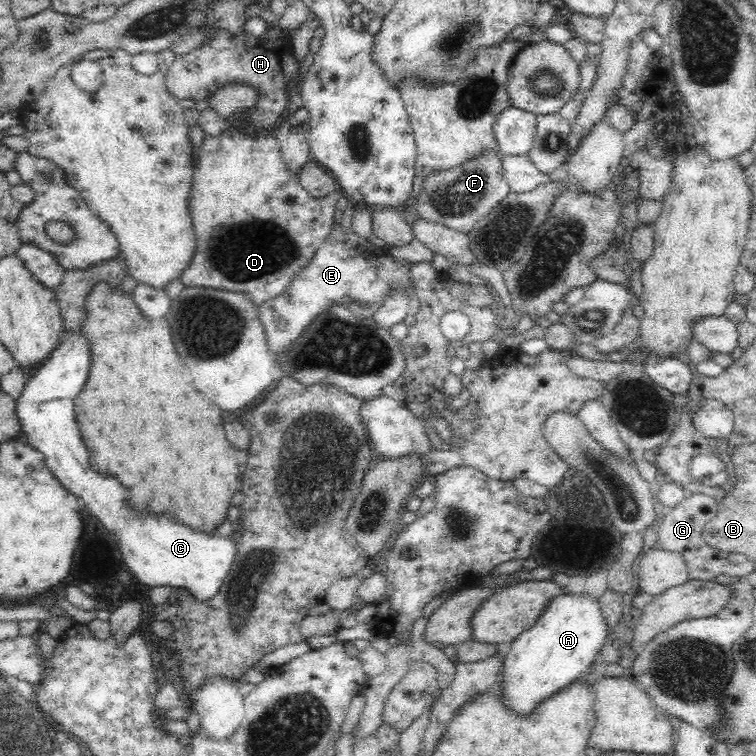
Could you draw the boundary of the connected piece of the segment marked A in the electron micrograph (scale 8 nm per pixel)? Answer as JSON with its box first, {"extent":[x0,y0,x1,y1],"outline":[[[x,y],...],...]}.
{"extent":[501,591,610,714],"outline":[[[585,591],[582,592],[565,592],[556,594],[546,607],[540,612],[539,618],[535,624],[524,630],[513,641],[512,647],[508,654],[503,658],[503,673],[501,674],[501,696],[505,705],[516,714],[530,714],[546,696],[552,696],[554,692],[566,688],[574,680],[583,676],[584,671],[592,659],[600,654],[601,648],[610,638],[609,624],[607,624],[600,601],[598,598],[588,596]]]}

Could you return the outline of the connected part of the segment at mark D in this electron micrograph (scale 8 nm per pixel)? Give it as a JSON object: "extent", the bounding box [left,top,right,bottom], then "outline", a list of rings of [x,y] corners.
{"extent":[178,119,343,307],"outline":[[[230,119],[222,134],[219,136],[205,134],[203,144],[198,146],[198,150],[193,152],[198,157],[198,160],[193,164],[193,182],[187,195],[187,202],[192,229],[194,229],[194,256],[190,256],[190,264],[186,264],[186,268],[180,272],[178,279],[185,286],[202,286],[204,288],[221,288],[232,292],[245,292],[251,295],[254,304],[259,307],[270,298],[286,292],[290,280],[312,260],[314,252],[329,238],[330,231],[332,231],[335,224],[333,216],[336,202],[343,194],[338,188],[332,194],[326,194],[326,196],[320,196],[320,198],[310,196],[310,193],[300,184],[297,175],[290,172],[290,169],[283,161],[281,146],[278,143],[276,134],[264,134],[264,136],[260,137],[246,138],[241,128],[242,123],[239,122],[239,119]]]}

